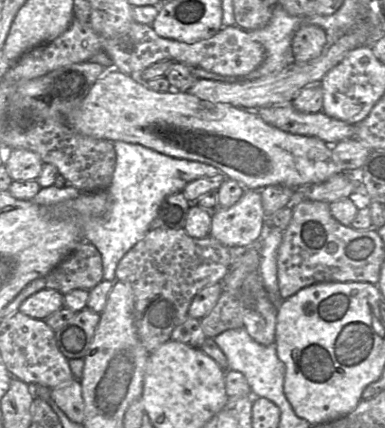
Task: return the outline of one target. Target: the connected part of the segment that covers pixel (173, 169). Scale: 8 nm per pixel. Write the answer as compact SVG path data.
M123 141L113 142L116 163L111 184L105 190L107 207L101 215L81 217L84 240L93 244L102 259L103 279L114 282L122 257L155 225L163 199L201 177L214 177L222 172L205 163L176 159L155 150Z

